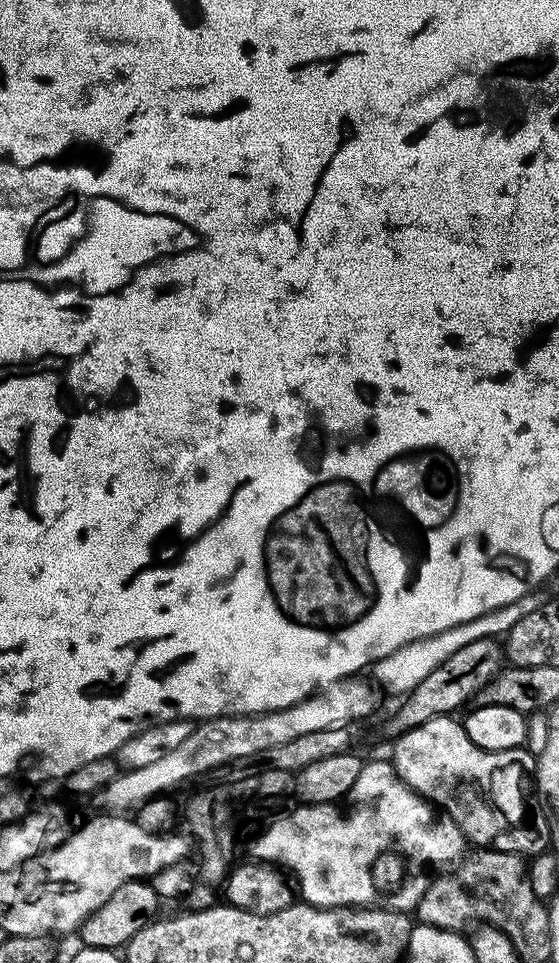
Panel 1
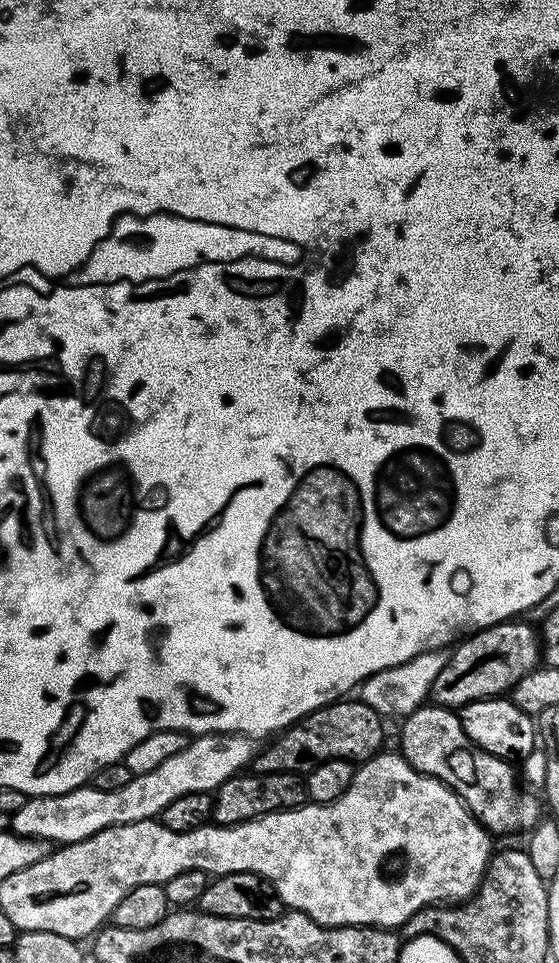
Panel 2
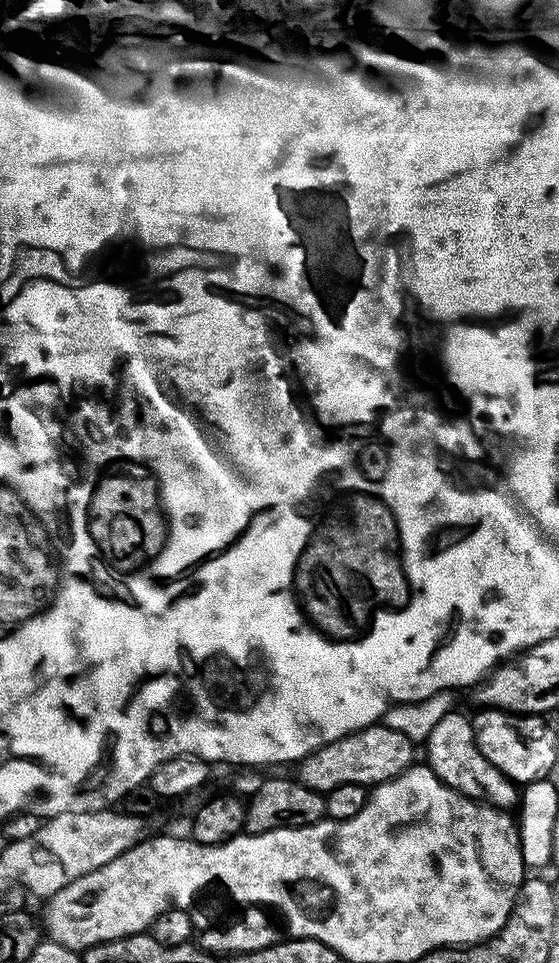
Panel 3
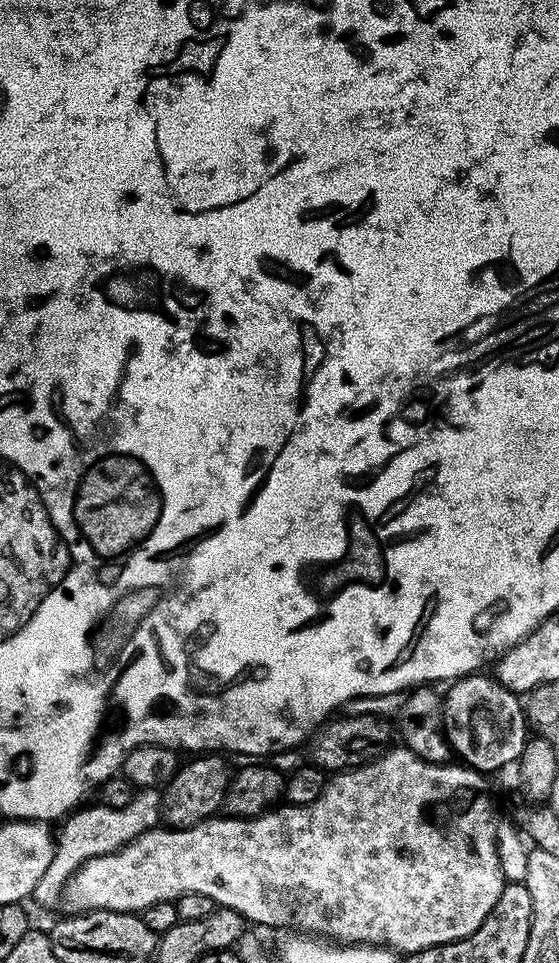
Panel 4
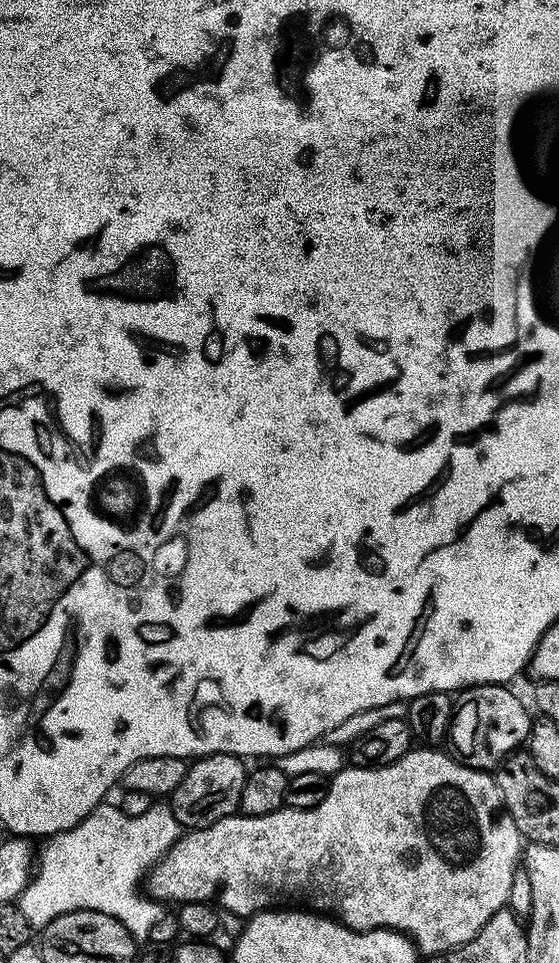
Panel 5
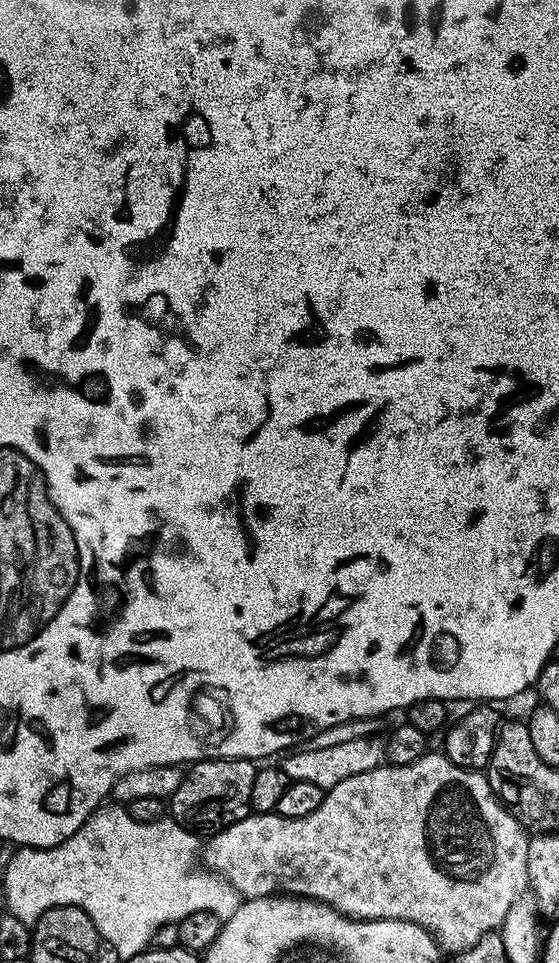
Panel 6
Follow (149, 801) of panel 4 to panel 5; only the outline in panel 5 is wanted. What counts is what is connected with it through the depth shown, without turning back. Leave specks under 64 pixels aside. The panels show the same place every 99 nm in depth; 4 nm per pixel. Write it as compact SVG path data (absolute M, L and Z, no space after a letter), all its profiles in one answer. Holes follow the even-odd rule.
M164 802L149 803L152 805L137 816L127 816L122 809L111 808L110 804L101 804L86 818L82 818L78 826L51 837L41 852L39 849L34 875L18 899L18 907L32 930L43 930L54 918L67 912L94 910L122 922L122 926L126 926L126 930L133 936L144 938L154 924L163 918L166 913L165 905L152 899L151 895L140 896L140 888L142 892L146 877L159 864L160 859L180 841L182 829L178 818L174 818L171 807Z

